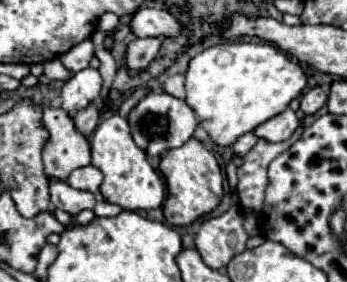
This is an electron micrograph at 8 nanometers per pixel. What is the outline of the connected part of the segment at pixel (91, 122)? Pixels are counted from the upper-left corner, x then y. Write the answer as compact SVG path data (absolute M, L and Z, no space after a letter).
M89 104L85 110L81 110L75 116L75 128L85 138L89 138L93 134L93 130L97 128L97 124L99 124L99 112L97 112L97 106L95 104Z

